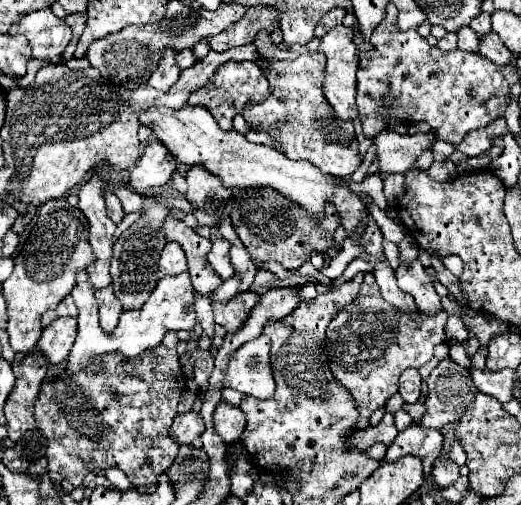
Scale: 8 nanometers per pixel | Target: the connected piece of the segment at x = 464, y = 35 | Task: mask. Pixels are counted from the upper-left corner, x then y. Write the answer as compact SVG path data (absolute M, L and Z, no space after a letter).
M461 27L461 31L457 31L457 37L459 37L459 49L473 51L473 53L479 51L477 35L473 35L473 31L469 27Z

